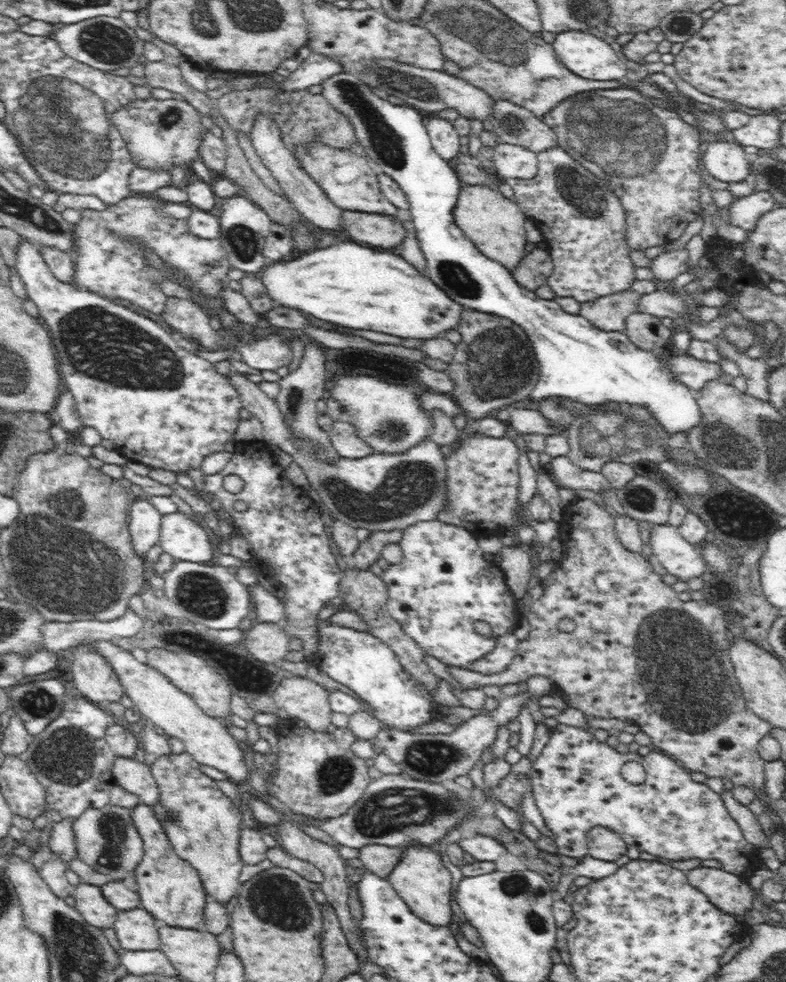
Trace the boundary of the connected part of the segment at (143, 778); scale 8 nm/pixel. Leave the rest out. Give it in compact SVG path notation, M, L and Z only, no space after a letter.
M115 755L111 769L112 778L121 788L138 794L145 805L156 804L160 793L150 766L134 758Z

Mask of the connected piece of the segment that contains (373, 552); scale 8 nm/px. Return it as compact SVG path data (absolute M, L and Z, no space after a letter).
M396 529L391 531L373 531L371 536L362 541L354 552L354 566L357 570L368 570L370 564L374 564L381 557L384 546L388 542L400 543L403 530Z

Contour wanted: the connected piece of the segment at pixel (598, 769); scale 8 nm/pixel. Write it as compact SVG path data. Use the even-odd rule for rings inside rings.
M558 724L550 732L550 739L532 762L528 773L535 803L546 820L546 826L556 834L560 854L575 859L586 856L588 830L592 826L605 826L619 834L627 845L633 844L640 851L644 850L669 863L693 858L700 861L716 860L721 870L744 880L760 866L755 845L747 841L740 825L727 811L721 794L704 782L696 782L689 771L672 757L653 750L648 756L620 753L606 743L596 741L592 732L584 732L574 726ZM630 761L636 761L644 767L646 778L642 784L632 784L621 775L621 768Z

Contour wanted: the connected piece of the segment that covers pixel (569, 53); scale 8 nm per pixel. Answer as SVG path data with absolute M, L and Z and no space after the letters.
M586 31L556 33L554 47L566 68L592 81L626 79L626 66L609 43Z

